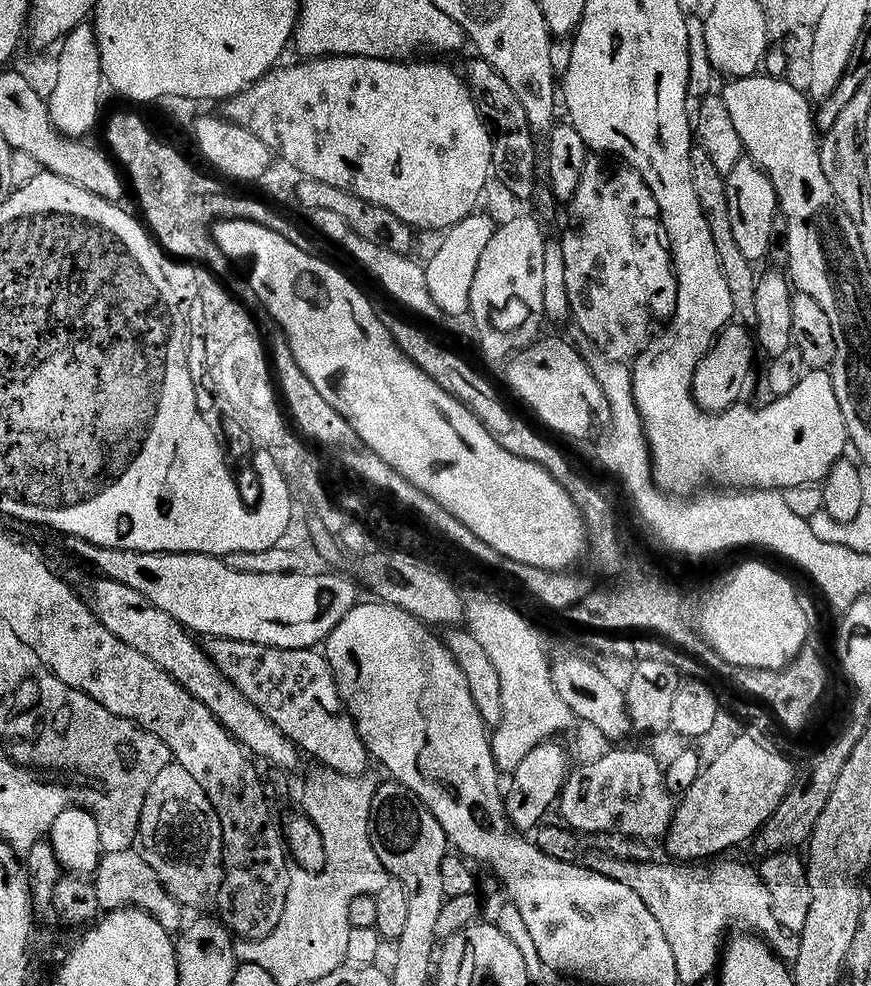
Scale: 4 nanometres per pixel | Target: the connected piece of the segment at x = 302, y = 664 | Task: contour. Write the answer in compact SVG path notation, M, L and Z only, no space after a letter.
M209 639L206 644L209 658L218 670L245 698L262 712L270 723L278 728L282 735L291 740L301 753L313 756L317 765L326 767L343 776L357 778L365 775L370 757L368 748L356 729L348 705L340 697L340 688L336 685L336 675L323 651L313 649L276 649L270 646L255 645L254 642L242 642L222 639Z

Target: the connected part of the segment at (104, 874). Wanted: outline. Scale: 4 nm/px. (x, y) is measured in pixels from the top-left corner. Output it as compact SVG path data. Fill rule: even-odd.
M139 851L105 855L100 861L100 869L94 874L94 883L98 902L105 913L119 912L121 908L137 908L140 912L150 914L158 926L173 934L185 927L185 909L162 886L158 874L154 874L154 866L150 866Z

